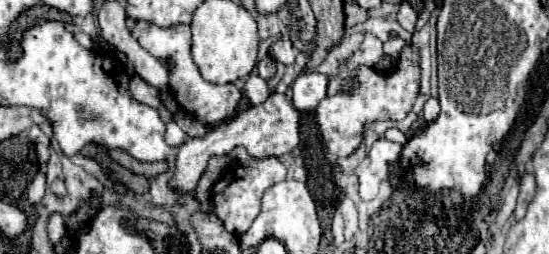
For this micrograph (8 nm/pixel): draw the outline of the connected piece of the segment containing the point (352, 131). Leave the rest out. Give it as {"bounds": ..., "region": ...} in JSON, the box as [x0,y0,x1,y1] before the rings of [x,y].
{"bounds":[315,45,419,157],"region":[[[413,45],[405,47],[399,59],[397,69],[391,75],[381,75],[375,73],[373,69],[361,67],[359,77],[357,77],[357,89],[353,95],[335,95],[335,97],[325,97],[317,109],[315,109],[315,121],[319,127],[319,133],[323,137],[323,143],[335,157],[347,157],[351,155],[363,141],[363,129],[371,121],[377,119],[403,119],[417,95],[419,95],[419,53]]]}

